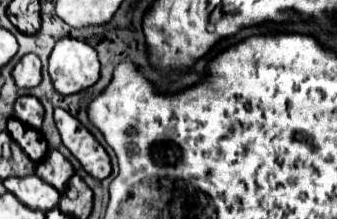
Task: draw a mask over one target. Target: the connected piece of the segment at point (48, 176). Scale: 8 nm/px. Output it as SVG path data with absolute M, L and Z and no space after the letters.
M49 150L47 158L37 164L37 176L43 178L47 184L55 186L61 194L67 190L69 178L75 174L71 162L57 150Z

